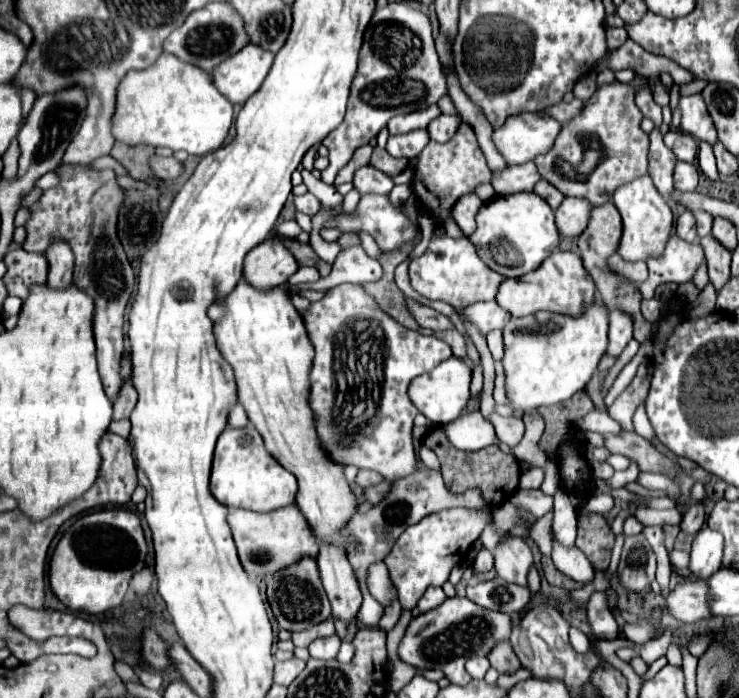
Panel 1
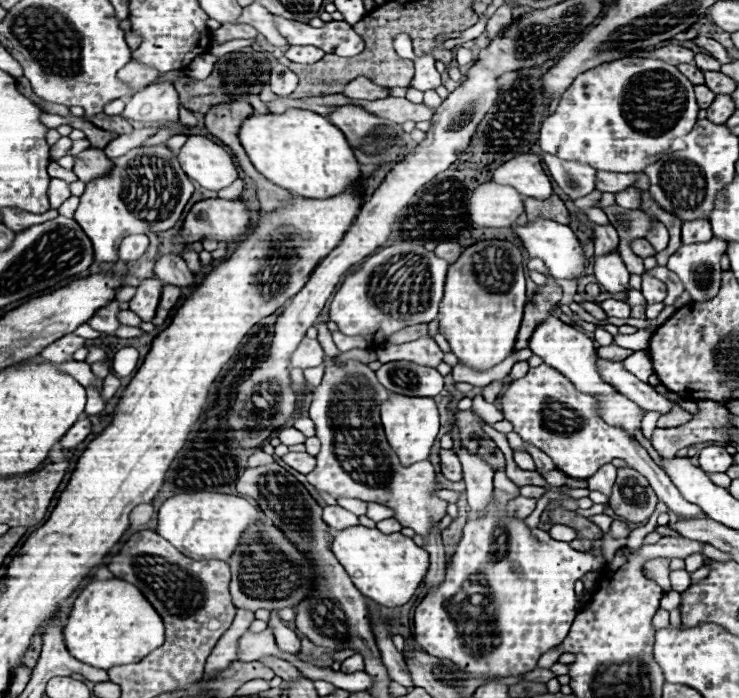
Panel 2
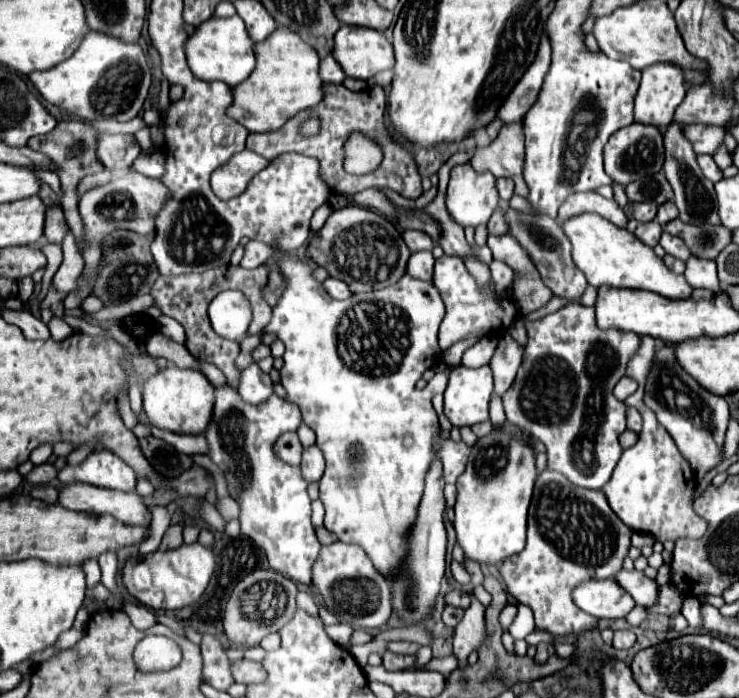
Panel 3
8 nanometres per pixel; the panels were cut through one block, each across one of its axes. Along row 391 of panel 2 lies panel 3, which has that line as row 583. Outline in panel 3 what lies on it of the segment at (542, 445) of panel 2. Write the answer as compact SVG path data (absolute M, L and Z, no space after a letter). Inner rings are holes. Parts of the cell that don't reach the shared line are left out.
M544 470L542 474L538 474L534 484L534 494L528 512L526 548L520 554L508 558L508 562L502 562L500 574L508 586L508 592L520 604L532 608L536 628L546 630L550 634L572 634L592 630L596 628L598 618L592 618L590 614L584 614L578 606L574 606L570 594L576 582L582 582L584 578L612 578L612 574L616 574L616 570L622 568L622 560L630 548L630 536L632 530L624 526L620 518L616 518L616 514L606 502L606 496L600 490L586 490L572 486L572 482L568 482L562 474Z

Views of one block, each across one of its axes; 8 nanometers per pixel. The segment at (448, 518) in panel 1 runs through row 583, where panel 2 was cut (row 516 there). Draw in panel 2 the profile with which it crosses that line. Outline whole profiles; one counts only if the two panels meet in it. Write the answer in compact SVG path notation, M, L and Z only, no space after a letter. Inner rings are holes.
M324 360L326 372L320 386L314 388L314 400L310 404L310 418L316 426L316 436L322 442L322 450L316 456L316 468L306 476L312 486L318 490L330 492L334 498L348 496L364 502L378 502L394 510L394 518L404 526L412 528L420 536L428 536L432 526L446 516L448 502L438 498L436 492L442 486L436 480L434 466L428 460L402 466L396 452L388 446L384 430L380 426L380 402L388 398L388 390L376 380L376 374L360 362L346 362L344 366L334 366L334 360Z

